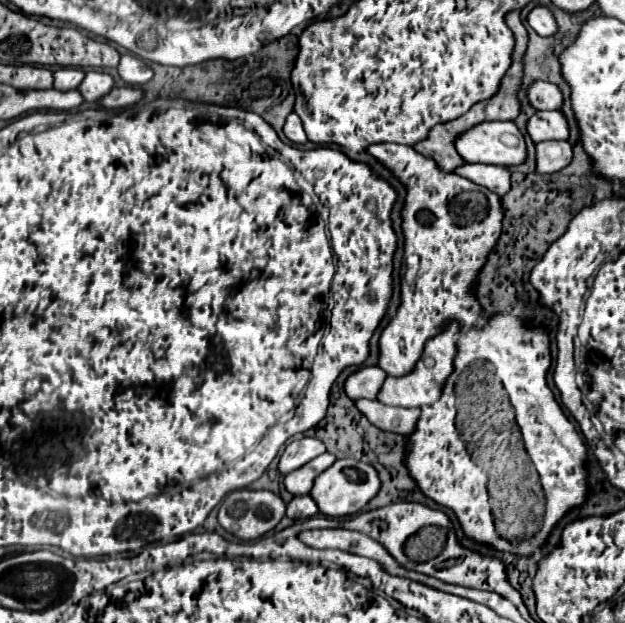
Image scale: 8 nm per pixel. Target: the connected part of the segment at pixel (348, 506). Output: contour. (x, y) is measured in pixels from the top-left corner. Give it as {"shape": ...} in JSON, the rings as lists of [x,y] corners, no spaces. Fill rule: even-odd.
{"shape":[[[338,459],[332,467],[328,467],[320,477],[316,477],[314,487],[310,491],[318,509],[326,517],[348,517],[358,513],[380,489],[378,473],[372,465],[360,463],[356,459]]]}

